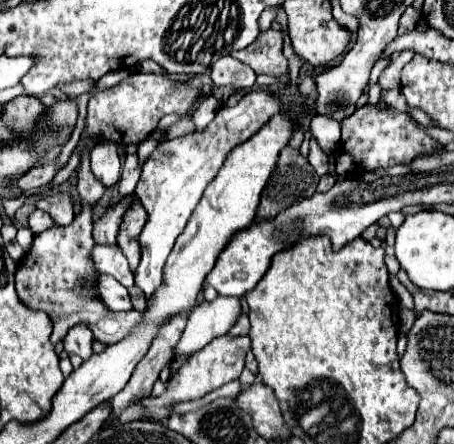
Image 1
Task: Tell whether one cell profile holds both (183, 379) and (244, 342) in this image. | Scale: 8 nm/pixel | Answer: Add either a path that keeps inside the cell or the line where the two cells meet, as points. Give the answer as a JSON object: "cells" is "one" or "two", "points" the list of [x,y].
{"cells":"one","points":[[208,359]]}

